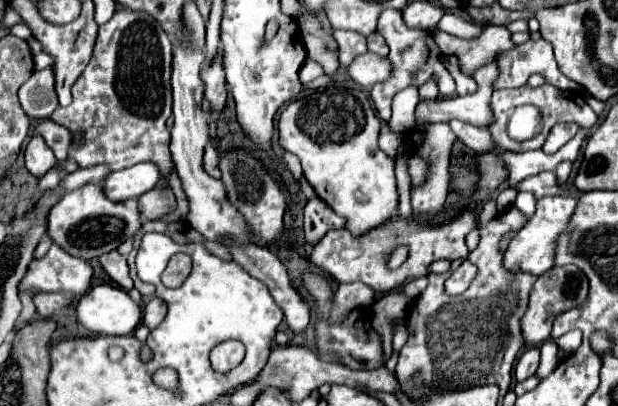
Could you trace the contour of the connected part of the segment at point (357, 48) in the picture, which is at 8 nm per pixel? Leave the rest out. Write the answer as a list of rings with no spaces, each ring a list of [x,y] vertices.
[[[334,31],[334,39],[338,43],[340,49],[340,63],[344,67],[350,65],[350,61],[356,55],[362,55],[368,51],[366,47],[366,37],[362,37],[360,33],[352,33],[352,31]]]

